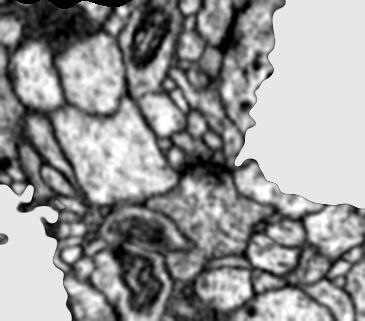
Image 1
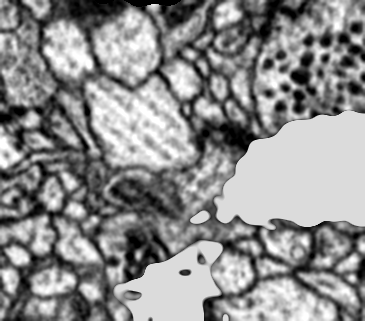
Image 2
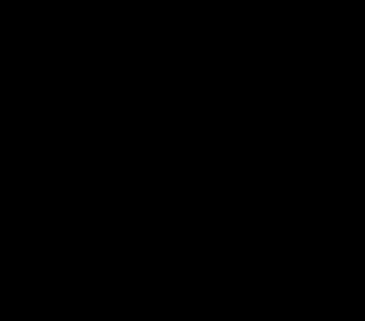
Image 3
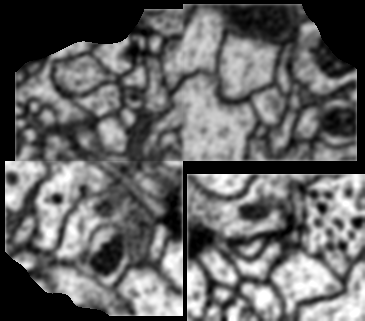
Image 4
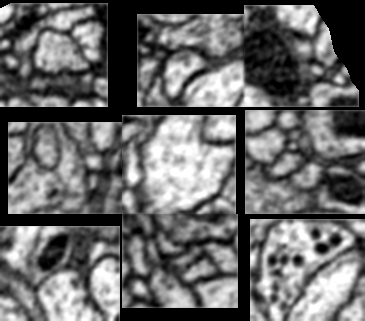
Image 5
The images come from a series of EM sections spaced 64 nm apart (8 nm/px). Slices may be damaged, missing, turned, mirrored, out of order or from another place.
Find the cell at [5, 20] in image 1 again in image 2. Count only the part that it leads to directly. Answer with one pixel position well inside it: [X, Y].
[38, 2]

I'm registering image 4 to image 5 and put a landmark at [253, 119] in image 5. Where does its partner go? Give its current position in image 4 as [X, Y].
[254, 78]

